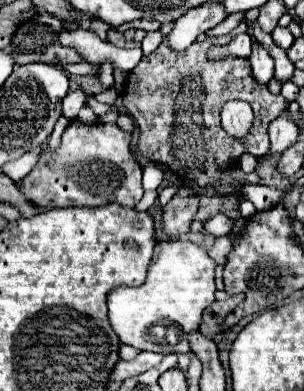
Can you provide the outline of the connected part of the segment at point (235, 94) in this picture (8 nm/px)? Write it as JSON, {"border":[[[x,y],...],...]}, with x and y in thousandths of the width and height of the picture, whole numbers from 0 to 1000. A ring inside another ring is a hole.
{"border":[[[793,56],[753,87],[688,92],[668,107],[628,113],[602,133],[569,133],[543,107],[530,107],[503,138],[464,148],[418,199],[405,266],[438,312],[457,317],[451,384],[470,404],[549,425],[563,440],[589,440],[641,496],[661,496],[681,481],[714,486],[734,465],[734,445],[780,419],[799,389],[799,368],[753,353],[727,327],[720,281],[740,256],[813,256],[832,281],[845,281],[839,297],[865,297],[865,338],[878,338],[878,317],[944,271],[944,256],[924,240],[898,246],[878,220],[832,205],[819,153],[753,148],[720,164],[688,164],[688,113],[747,113],[766,92],[806,79],[813,61]],[[648,445],[661,450],[648,455]]]}

